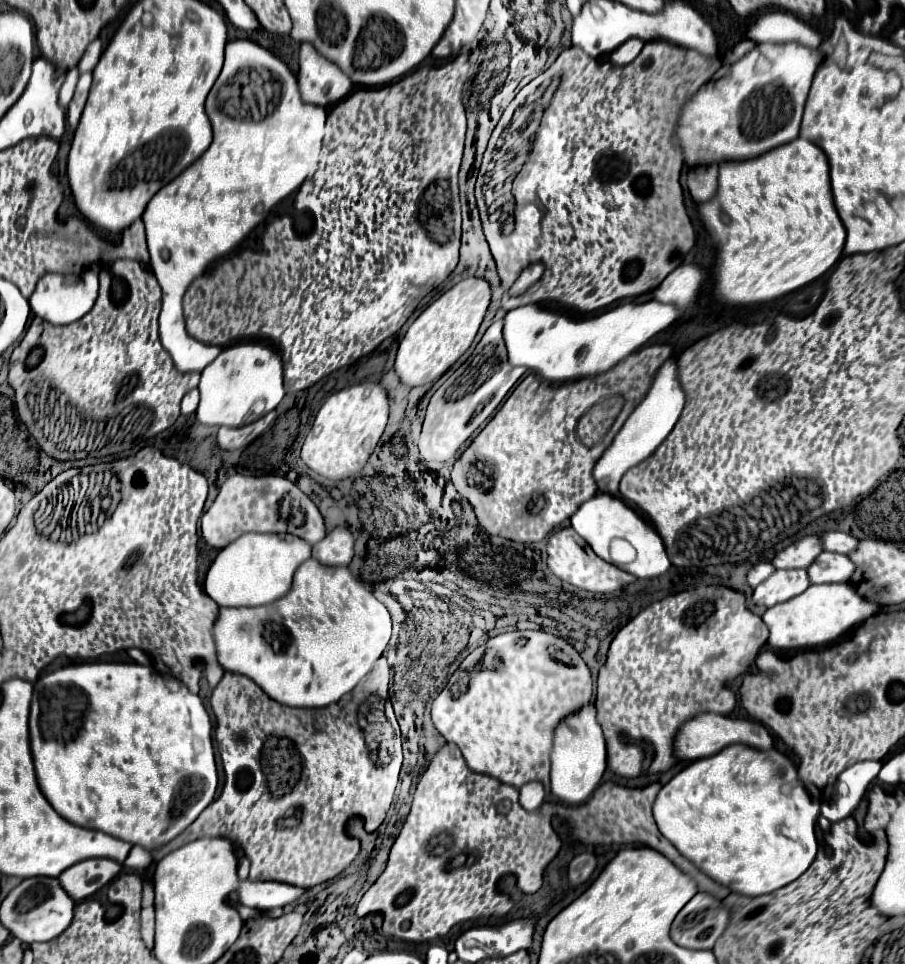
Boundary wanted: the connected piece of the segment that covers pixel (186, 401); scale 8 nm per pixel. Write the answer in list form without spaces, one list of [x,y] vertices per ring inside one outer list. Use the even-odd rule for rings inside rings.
[[[190,390],[190,392],[182,398],[182,414],[192,414],[192,412],[196,412],[198,400],[200,400],[200,392],[198,392],[198,390]]]

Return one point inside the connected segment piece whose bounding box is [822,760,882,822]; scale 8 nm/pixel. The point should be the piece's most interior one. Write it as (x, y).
(852, 784)

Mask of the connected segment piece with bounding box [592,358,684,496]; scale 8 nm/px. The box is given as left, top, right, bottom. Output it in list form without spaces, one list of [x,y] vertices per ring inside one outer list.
[[[670,358],[658,370],[654,384],[648,390],[642,404],[638,404],[636,410],[628,416],[628,420],[624,422],[620,432],[614,436],[612,444],[606,448],[604,456],[596,462],[592,474],[594,474],[594,480],[598,484],[598,490],[604,494],[618,496],[618,484],[620,484],[620,478],[624,476],[624,472],[628,472],[630,468],[634,468],[642,460],[646,460],[650,454],[654,454],[654,450],[666,440],[666,436],[674,428],[682,408],[684,408],[684,392],[682,392],[678,378],[676,378],[676,358]]]

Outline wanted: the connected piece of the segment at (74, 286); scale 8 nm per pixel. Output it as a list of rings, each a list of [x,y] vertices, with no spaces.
[[[88,270],[84,272],[82,276],[72,276],[72,274],[66,274],[66,276],[60,276],[60,274],[46,274],[34,294],[30,296],[30,308],[36,316],[48,320],[50,324],[70,324],[70,322],[76,322],[80,320],[84,314],[88,314],[94,306],[94,300],[98,296],[98,276],[96,272]]]

